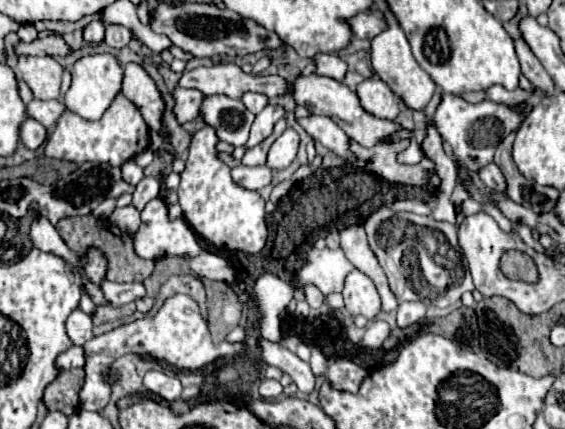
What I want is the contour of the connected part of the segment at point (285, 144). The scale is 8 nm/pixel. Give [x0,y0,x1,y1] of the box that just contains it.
[267,128,299,170]

